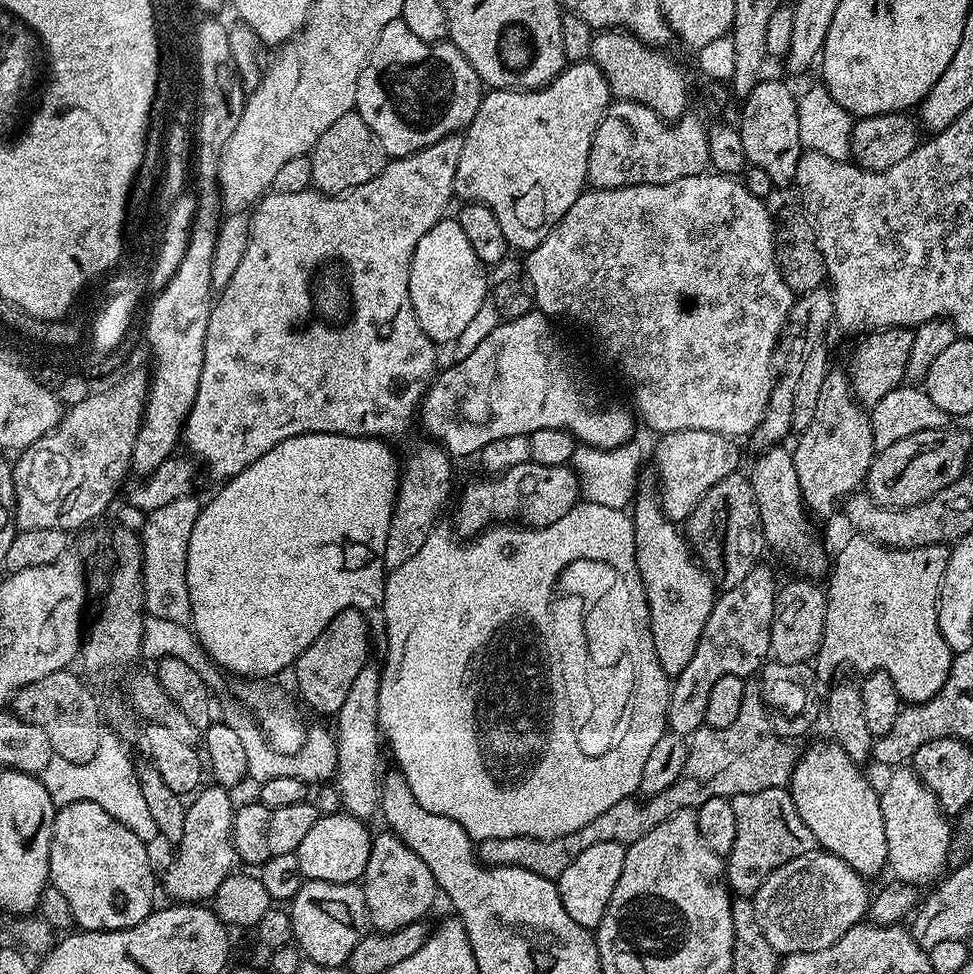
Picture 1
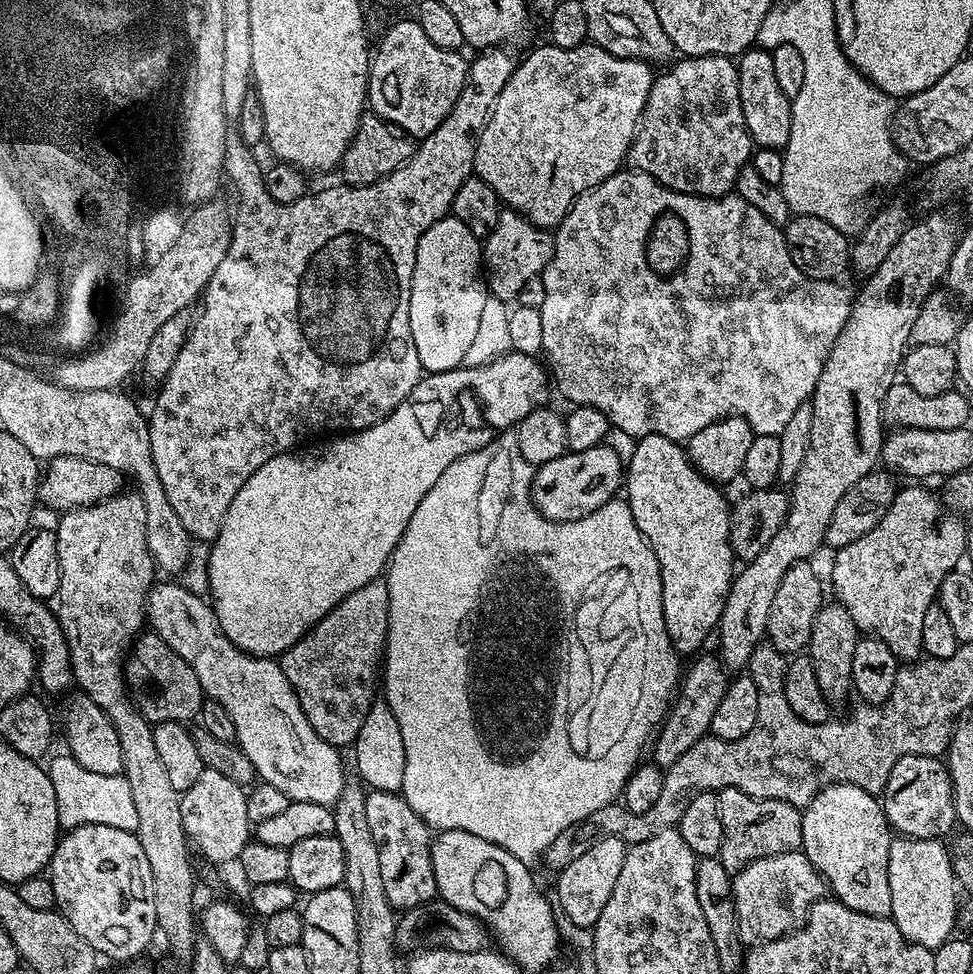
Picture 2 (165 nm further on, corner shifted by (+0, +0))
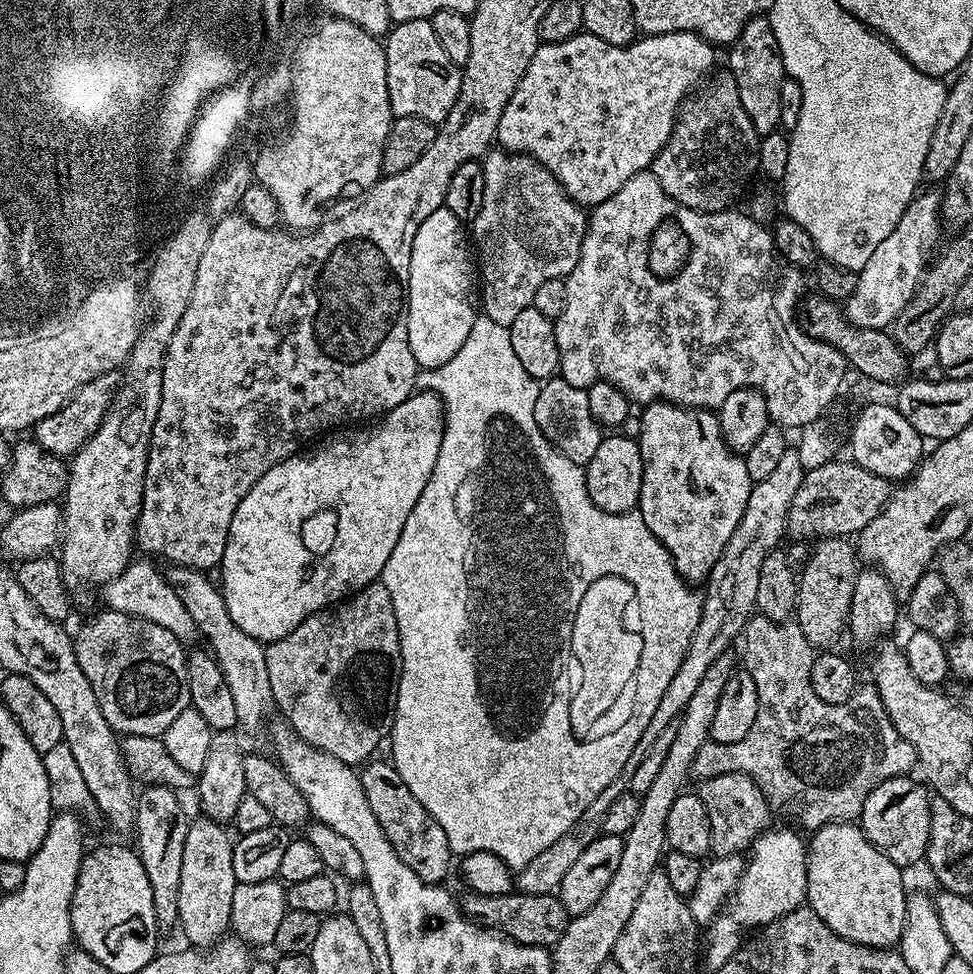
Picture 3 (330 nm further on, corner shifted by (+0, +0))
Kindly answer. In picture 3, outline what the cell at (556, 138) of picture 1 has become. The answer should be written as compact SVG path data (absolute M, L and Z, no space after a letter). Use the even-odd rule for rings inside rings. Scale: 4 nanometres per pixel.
M663 32L661 36L644 34L633 40L631 44L624 46L614 46L610 42L602 42L602 38L587 34L571 36L569 40L553 44L541 43L536 49L534 58L530 58L530 66L526 66L526 74L522 74L514 94L510 94L510 102L506 102L506 110L502 110L502 118L498 118L495 143L503 151L519 152L522 156L533 156L542 166L546 166L546 170L550 170L550 174L554 174L557 182L564 187L564 193L575 204L595 206L606 202L606 198L618 194L618 190L622 190L622 186L630 182L634 174L651 169L654 158L660 153L662 146L666 146L670 138L681 104L684 103L689 93L705 79L704 72L711 73L717 67L715 66L716 52L717 49L696 32Z

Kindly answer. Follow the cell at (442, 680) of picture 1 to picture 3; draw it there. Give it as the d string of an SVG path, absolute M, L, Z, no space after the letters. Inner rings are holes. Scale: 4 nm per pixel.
M483 314L477 315L474 326L470 330L470 338L466 338L466 342L462 342L462 348L450 358L450 362L446 362L437 368L421 371L418 376L418 384L421 389L436 393L443 402L444 433L442 434L436 461L433 464L432 473L418 498L418 502L414 502L414 510L410 510L410 518L406 518L406 526L402 526L402 534L398 534L398 544L394 546L394 554L390 554L390 562L386 562L382 577L386 590L390 590L390 602L394 602L394 618L398 618L398 638L400 639L400 657L402 658L398 694L396 695L396 709L392 715L392 730L390 733L392 756L390 755L390 763L398 770L406 790L410 790L410 794L414 794L414 798L418 798L418 802L422 802L422 806L428 811L430 818L434 818L434 822L438 822L438 826L442 826L442 830L446 834L446 842L450 842L450 850L453 854L463 858L475 852L489 852L500 858L507 868L518 870L522 866L526 866L526 862L532 861L533 858L538 858L538 854L542 854L542 850L546 850L546 846L551 846L553 842L558 842L558 838L562 838L562 834L566 834L566 830L570 830L570 826L574 826L574 822L578 822L578 818L582 818L582 810L586 810L586 806L590 806L590 802L594 802L594 798L598 798L598 794L602 794L602 790L606 790L606 786L610 786L610 782L614 782L614 778L618 778L622 766L626 766L626 758L630 758L630 754L636 745L636 736L628 732L610 734L607 738L601 738L601 740L595 740L595 742L582 742L576 739L575 734L572 733L572 727L570 726L570 702L572 699L568 697L568 683L564 684L564 660L568 660L568 642L572 639L574 618L578 614L578 606L582 602L583 592L592 588L593 581L602 580L605 576L621 576L622 578L636 580L635 585L638 586L638 591L642 594L644 613L646 614L646 646L642 657L644 667L642 716L645 721L654 718L654 709L657 708L658 701L662 699L662 694L666 694L666 686L670 686L670 681L674 679L678 666L682 666L682 662L686 658L686 650L690 646L690 640L694 638L694 630L698 630L702 596L693 585L689 584L684 577L678 574L678 570L674 566L666 546L662 542L658 542L658 538L654 538L654 534L650 534L650 526L646 526L646 522L642 522L639 511L607 512L598 506L594 506L586 486L584 468L581 465L570 462L570 458L563 456L546 439L542 434L542 430L538 430L538 422L534 422L534 402L538 402L540 384L534 378L530 378L530 374L526 374L526 369L518 363L518 358L514 354L514 345L510 343L508 325L490 322L490 318Z

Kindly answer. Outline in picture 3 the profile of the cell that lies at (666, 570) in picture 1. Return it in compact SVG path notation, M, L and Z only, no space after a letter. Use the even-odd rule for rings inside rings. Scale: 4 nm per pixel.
M657 400L656 403L647 405L639 413L639 418L641 420L641 434L638 443L642 454L642 490L638 505L640 517L642 522L646 522L646 526L650 526L650 534L654 534L654 538L658 538L658 542L662 542L666 546L678 574L693 586L703 585L708 579L710 570L714 570L714 562L718 562L726 542L730 542L730 534L734 534L734 530L746 510L746 502L750 502L750 490L754 482L750 478L749 472L746 471L743 455L731 452L726 446L720 433L720 417L715 411L707 408L684 408L680 404L669 404L667 400Z

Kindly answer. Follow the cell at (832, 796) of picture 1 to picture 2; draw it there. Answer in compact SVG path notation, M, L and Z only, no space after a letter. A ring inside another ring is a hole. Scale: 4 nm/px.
M831 784L816 793L800 821L804 857L818 870L827 891L850 910L891 917L888 859L894 833L884 816L883 803L853 784Z

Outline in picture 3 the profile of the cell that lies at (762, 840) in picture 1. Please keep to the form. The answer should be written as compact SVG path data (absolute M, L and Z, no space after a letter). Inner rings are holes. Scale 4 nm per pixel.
M718 774L718 778L710 778L699 785L698 795L706 806L706 814L710 814L710 834L712 835L712 852L716 856L734 856L751 849L752 844L764 832L769 831L768 816L770 809L762 790L746 774Z

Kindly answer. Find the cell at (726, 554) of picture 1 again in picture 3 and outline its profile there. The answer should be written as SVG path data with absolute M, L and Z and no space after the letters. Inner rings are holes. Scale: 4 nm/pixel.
M833 458L825 465L805 471L802 486L798 486L798 494L794 494L794 502L790 506L787 535L793 541L805 542L811 541L813 538L827 538L829 536L855 537L863 528L870 526L870 522L874 522L874 518L886 506L889 495L889 481L883 480L878 474L870 474L870 470L858 466L851 459Z

